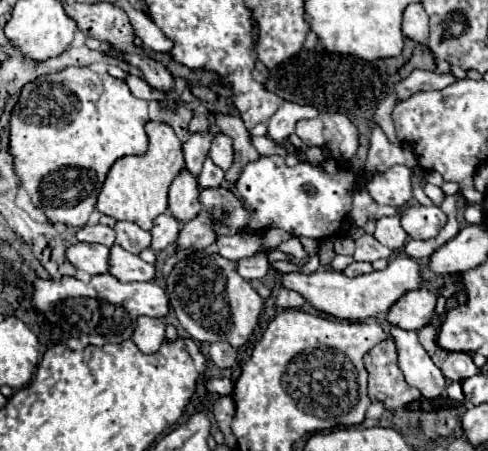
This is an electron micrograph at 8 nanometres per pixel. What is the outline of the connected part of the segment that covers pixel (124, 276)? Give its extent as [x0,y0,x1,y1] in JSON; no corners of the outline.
[109,244,155,282]

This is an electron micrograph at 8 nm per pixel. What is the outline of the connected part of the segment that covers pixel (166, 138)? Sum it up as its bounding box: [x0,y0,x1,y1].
[97,122,185,230]

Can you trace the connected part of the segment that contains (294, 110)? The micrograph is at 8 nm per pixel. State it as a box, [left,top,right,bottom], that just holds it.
[267,102,319,144]

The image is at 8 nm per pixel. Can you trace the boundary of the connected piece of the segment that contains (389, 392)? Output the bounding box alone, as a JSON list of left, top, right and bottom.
[365,338,421,410]

